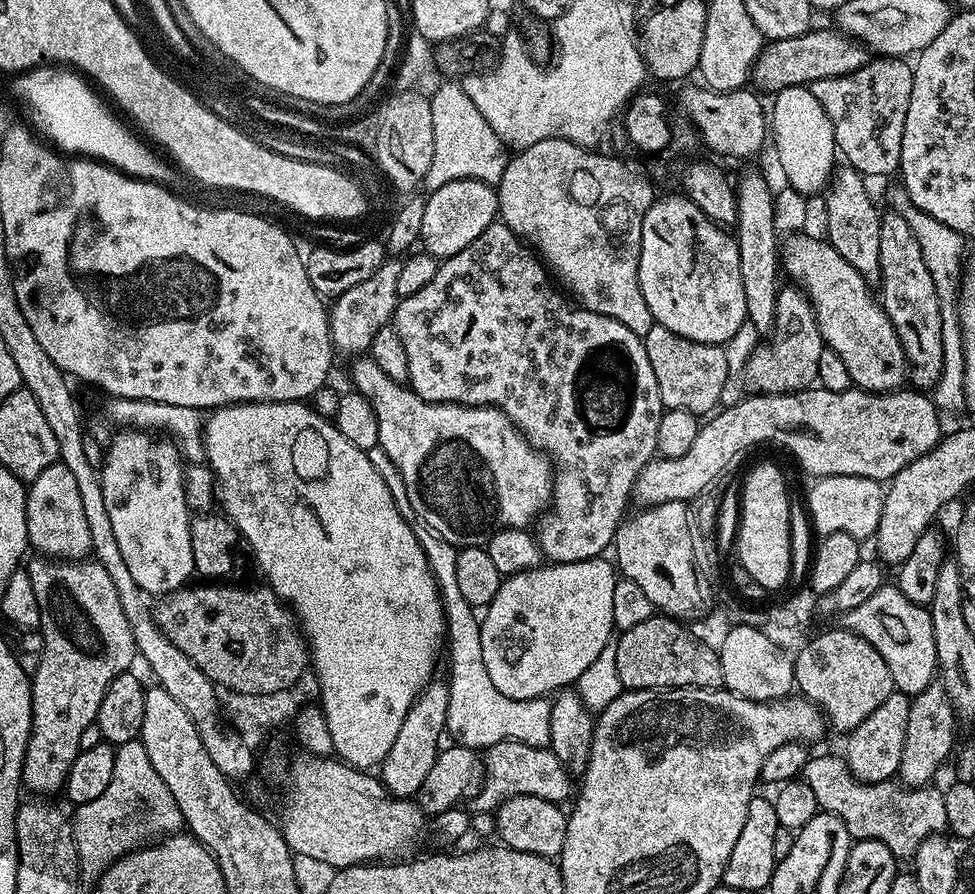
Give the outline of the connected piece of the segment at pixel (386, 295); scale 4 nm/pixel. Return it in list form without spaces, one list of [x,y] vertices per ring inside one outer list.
[[[385,259],[384,265],[373,276],[366,278],[366,282],[358,282],[358,286],[353,286],[331,301],[328,327],[332,330],[332,347],[337,353],[345,352],[348,358],[359,357],[371,349],[374,334],[378,334],[380,328],[389,327],[398,303],[398,274],[401,271],[402,263],[399,259]]]

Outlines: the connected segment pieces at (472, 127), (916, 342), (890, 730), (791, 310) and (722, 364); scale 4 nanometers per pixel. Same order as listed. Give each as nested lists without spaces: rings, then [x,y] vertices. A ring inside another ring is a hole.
[[[446,80],[439,84],[437,90],[431,93],[431,121],[434,124],[434,157],[431,158],[430,170],[427,171],[423,187],[428,192],[438,190],[453,180],[480,180],[484,184],[499,185],[505,167],[509,162],[507,147],[501,142],[486,118],[479,113],[478,108],[471,102],[463,85],[457,81]]]
[[[891,210],[881,215],[878,250],[880,251],[878,299],[884,305],[884,312],[894,326],[894,334],[898,334],[898,342],[902,344],[904,360],[908,364],[907,379],[910,384],[912,380],[913,389],[932,390],[942,376],[943,370],[941,311],[938,310],[938,295],[934,290],[934,278],[930,278],[930,270],[926,270],[922,250],[918,250],[918,238],[914,238],[914,230],[910,230],[906,218],[902,218],[897,212]]]
[[[893,690],[886,702],[874,709],[874,714],[866,718],[847,733],[848,749],[842,752],[843,759],[855,780],[867,784],[891,780],[899,773],[902,762],[902,746],[906,742],[906,718],[910,718],[910,700],[903,692]]]
[[[781,287],[776,294],[774,326],[765,342],[757,343],[750,358],[744,363],[742,379],[752,394],[787,394],[802,392],[817,383],[818,358],[826,347],[818,330],[812,303],[799,287]]]
[[[653,323],[650,334],[642,339],[665,409],[686,410],[698,418],[707,417],[717,411],[722,390],[730,383],[726,354],[721,345],[703,344],[690,338],[682,338],[682,334],[674,334],[674,330],[666,330],[666,326],[658,323]]]

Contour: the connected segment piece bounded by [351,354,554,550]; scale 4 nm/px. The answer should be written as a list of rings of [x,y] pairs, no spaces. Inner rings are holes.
[[[368,354],[353,359],[351,364],[352,380],[356,383],[353,384],[355,391],[361,392],[368,399],[370,406],[374,410],[374,418],[378,418],[378,438],[380,439],[378,447],[385,451],[389,462],[396,467],[396,472],[404,483],[405,494],[408,496],[411,511],[414,513],[414,516],[417,516],[415,519],[419,523],[432,528],[446,543],[452,544],[453,547],[459,550],[466,547],[487,545],[488,539],[496,532],[501,532],[504,528],[527,529],[537,517],[549,511],[552,502],[554,465],[539,448],[532,447],[532,443],[517,430],[516,425],[510,422],[505,412],[497,408],[474,404],[432,404],[428,400],[423,400],[419,394],[412,391],[411,387],[398,384],[392,378],[386,378],[386,374],[378,366],[378,362],[374,362],[371,355]],[[495,512],[496,520],[488,520]]]

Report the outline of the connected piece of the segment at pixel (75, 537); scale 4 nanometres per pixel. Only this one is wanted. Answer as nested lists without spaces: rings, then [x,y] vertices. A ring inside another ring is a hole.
[[[59,462],[52,464],[38,478],[34,478],[27,485],[28,501],[26,502],[26,526],[28,527],[28,543],[33,549],[37,548],[39,555],[51,558],[57,562],[75,562],[85,559],[91,553],[90,530],[86,523],[86,514],[82,510],[82,497],[78,491],[78,481],[74,474],[66,470],[66,466]]]

